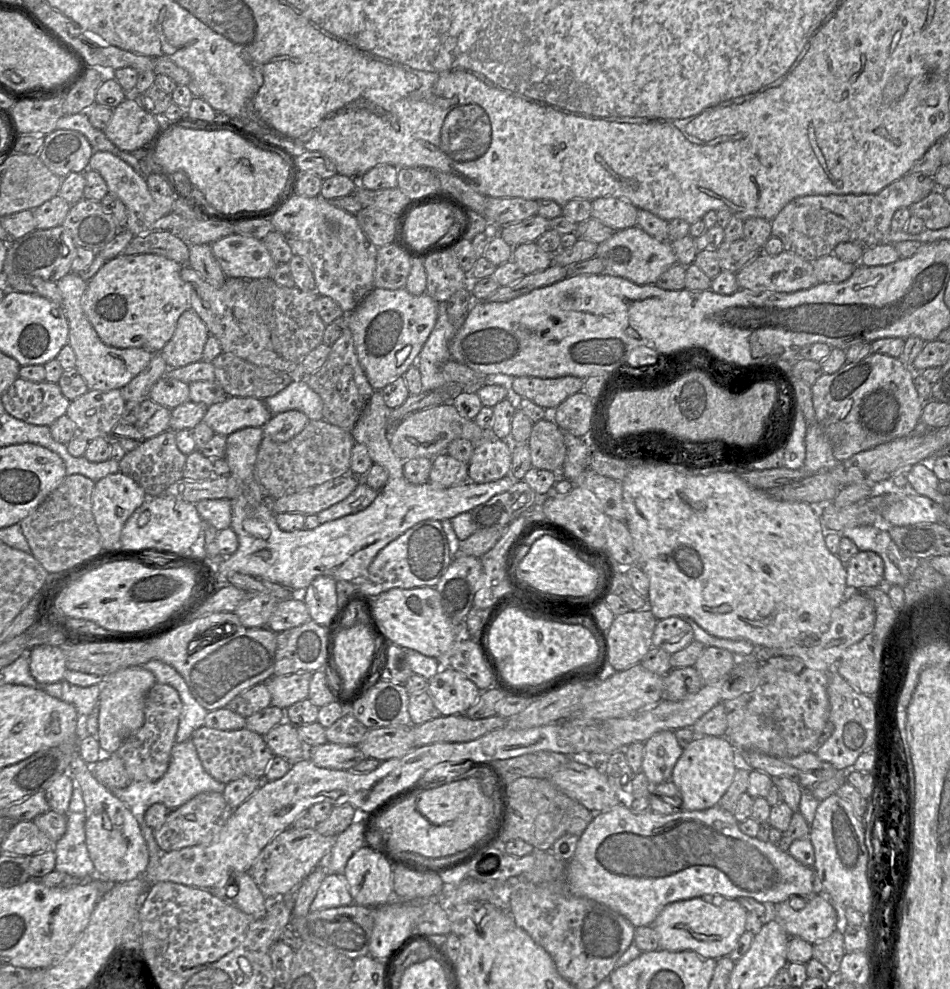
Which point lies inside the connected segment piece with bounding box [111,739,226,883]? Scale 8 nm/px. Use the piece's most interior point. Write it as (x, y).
(185, 778)

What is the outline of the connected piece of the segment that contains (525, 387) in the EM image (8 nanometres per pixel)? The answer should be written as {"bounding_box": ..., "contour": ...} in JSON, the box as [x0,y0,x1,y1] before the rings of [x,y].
{"bounding_box":[512,376,584,411],"contour":[[[575,376],[559,378],[515,377],[512,395],[527,398],[547,411],[583,390],[584,379]]]}

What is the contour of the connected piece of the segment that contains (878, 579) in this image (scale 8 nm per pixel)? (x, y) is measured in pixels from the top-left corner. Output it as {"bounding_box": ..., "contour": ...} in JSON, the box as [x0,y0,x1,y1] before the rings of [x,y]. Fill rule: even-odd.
{"bounding_box":[845,551,885,590],"contour":[[[859,551],[845,567],[849,588],[865,590],[885,586],[883,560],[872,551]]]}

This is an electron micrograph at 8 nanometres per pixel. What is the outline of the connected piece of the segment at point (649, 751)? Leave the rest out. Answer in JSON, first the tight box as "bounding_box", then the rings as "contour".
{"bounding_box":[642,730,683,787],"contour":[[[671,730],[658,732],[644,743],[642,772],[652,787],[671,781],[673,768],[683,750]]]}

